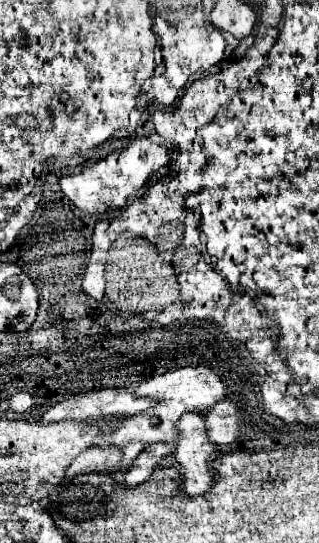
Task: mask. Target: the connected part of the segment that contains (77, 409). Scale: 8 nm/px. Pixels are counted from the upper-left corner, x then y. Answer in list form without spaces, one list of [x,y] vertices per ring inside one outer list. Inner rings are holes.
[[[98,389],[88,391],[86,395],[76,395],[64,401],[58,401],[46,409],[38,423],[48,425],[52,421],[84,421],[84,419],[100,419],[106,415],[134,415],[134,411],[142,411],[148,407],[146,399],[138,399],[122,389]]]

